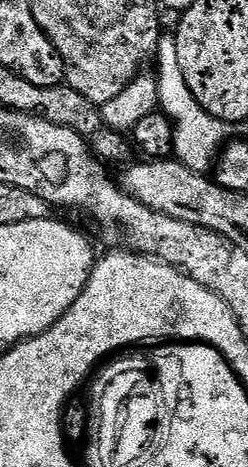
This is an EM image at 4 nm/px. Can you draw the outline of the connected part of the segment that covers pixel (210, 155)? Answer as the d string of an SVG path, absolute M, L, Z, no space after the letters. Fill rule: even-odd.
M165 33L160 36L159 43L156 45L156 59L159 65L158 71L155 72L159 84L159 107L175 127L174 154L190 170L206 174L216 164L221 150L228 140L228 124L201 107L197 103L196 97L189 91L188 84L184 81L184 71L181 70L176 41L172 34Z

